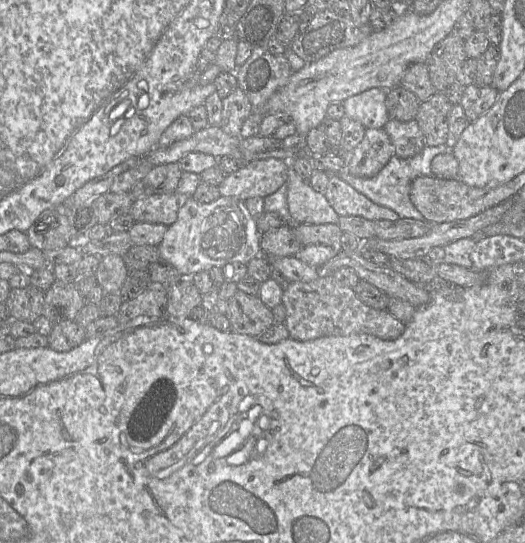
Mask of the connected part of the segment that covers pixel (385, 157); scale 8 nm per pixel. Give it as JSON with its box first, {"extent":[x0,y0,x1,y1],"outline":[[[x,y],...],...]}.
{"extent":[345,129,394,178],"outline":[[[366,129],[362,141],[345,155],[345,168],[354,176],[371,178],[376,176],[394,155],[394,147],[384,130]]]}

